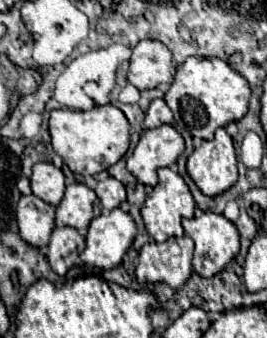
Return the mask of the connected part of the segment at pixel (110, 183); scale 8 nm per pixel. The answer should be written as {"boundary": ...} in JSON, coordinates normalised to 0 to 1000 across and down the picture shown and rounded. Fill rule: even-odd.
{"boundary":[[[416,518],[371,530],[371,541],[356,553],[356,571],[363,571],[363,583],[371,583],[371,595],[378,595],[378,607],[393,618],[431,618],[431,612],[446,612],[453,595],[468,595],[468,553],[461,553],[461,541],[438,536]]]}

